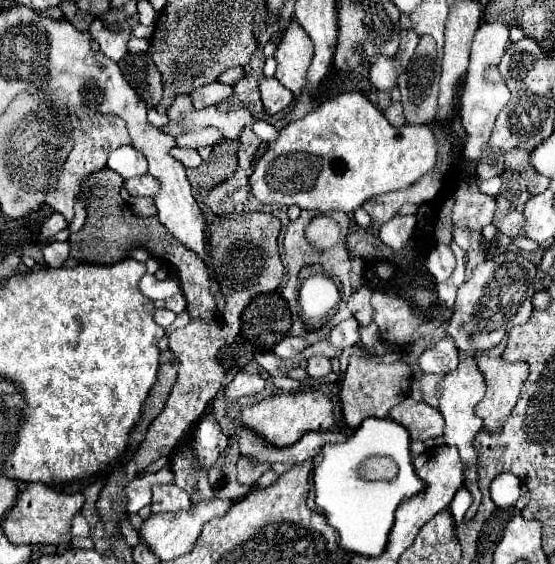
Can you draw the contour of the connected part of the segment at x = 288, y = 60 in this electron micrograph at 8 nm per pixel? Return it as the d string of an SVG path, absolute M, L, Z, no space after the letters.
M293 21L287 27L281 43L277 45L275 59L277 59L275 77L279 79L279 83L285 85L295 97L305 93L307 69L313 59L313 43L297 21Z

